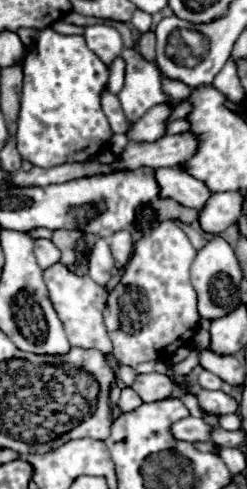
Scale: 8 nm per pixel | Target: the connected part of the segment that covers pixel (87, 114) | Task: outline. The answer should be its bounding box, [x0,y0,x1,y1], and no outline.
[18,28,112,168]

